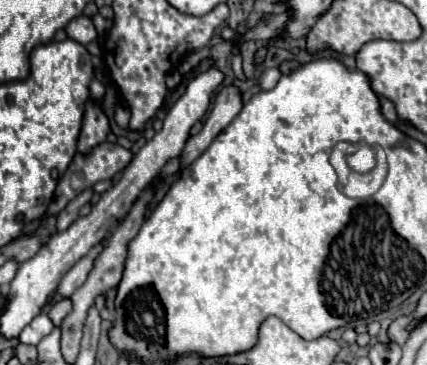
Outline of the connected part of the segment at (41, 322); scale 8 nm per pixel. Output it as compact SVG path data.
M41 313L41 315L37 315L23 331L21 331L21 335L19 335L19 343L27 343L27 345L37 345L45 335L49 335L51 331L55 329L55 325L53 325L53 321L45 315L45 313Z

